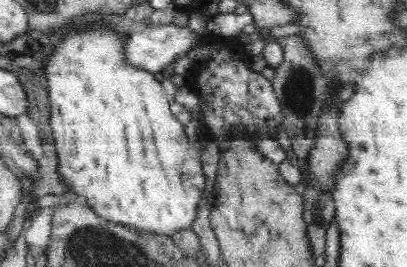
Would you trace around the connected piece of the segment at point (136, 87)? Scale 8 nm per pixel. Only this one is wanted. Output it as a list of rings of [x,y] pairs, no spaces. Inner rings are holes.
[[[84,29],[74,31],[72,35],[66,37],[64,43],[56,47],[56,51],[50,55],[45,65],[45,77],[48,78],[48,91],[50,100],[50,126],[54,147],[57,151],[58,166],[57,170],[62,179],[70,185],[71,193],[76,193],[84,203],[96,212],[102,219],[110,223],[120,223],[124,227],[134,227],[140,232],[158,232],[159,235],[172,236],[180,229],[192,229],[196,215],[198,215],[198,205],[202,201],[202,193],[205,187],[205,175],[202,171],[200,161],[200,151],[198,145],[192,145],[186,138],[184,124],[178,122],[169,108],[168,98],[166,97],[160,76],[144,71],[140,67],[132,67],[126,60],[126,45],[124,44],[126,35],[118,35],[111,29]]]

